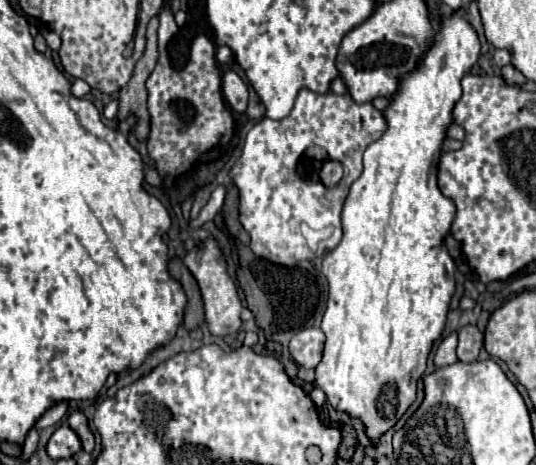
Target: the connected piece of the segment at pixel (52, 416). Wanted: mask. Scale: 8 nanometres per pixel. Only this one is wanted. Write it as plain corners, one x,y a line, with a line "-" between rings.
64,401
62,403
56,403
50,411
46,411
46,415
42,415
42,419
36,423
36,429
44,429
48,425
58,423
66,415
66,409
68,409
68,405

